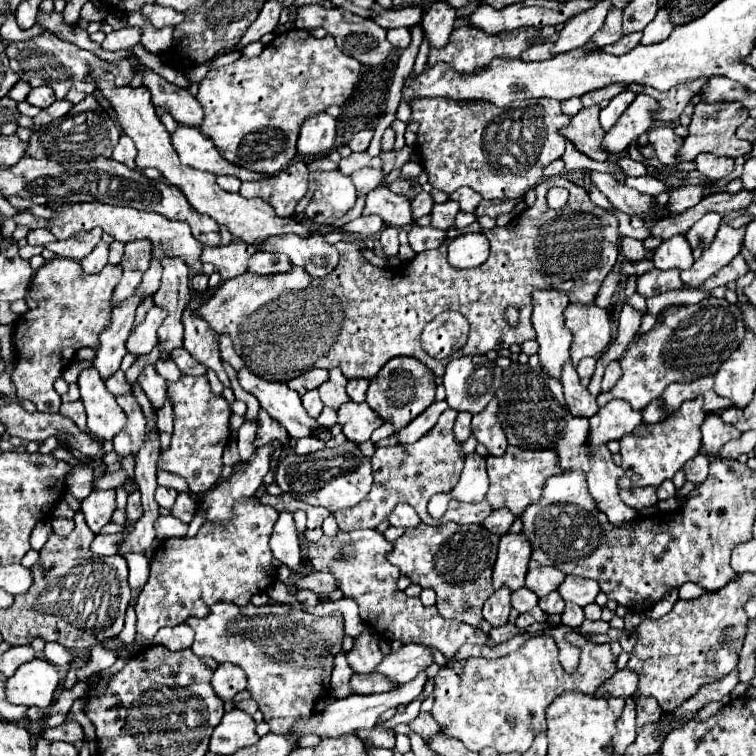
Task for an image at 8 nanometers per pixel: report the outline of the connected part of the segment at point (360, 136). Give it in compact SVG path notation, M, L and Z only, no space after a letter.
M361 130L361 132L357 132L357 134L353 136L349 148L351 148L353 152L365 152L365 150L369 148L371 138L373 138L373 130Z

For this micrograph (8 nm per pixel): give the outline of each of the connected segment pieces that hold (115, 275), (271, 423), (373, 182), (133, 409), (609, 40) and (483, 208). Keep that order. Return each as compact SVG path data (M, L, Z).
M55 258L35 274L29 296L35 298L39 306L13 324L17 368L11 380L21 400L31 400L41 412L59 412L61 396L55 392L53 382L75 360L79 348L99 348L99 334L111 324L113 290L121 274L119 264L107 264L99 274L87 276L79 262L67 258Z
M265 410L259 412L259 430L257 430L257 438L255 438L255 448L269 444L271 440L279 440L283 444L289 442L289 434L283 430L283 426L279 426L279 422L275 422Z
M362 168L351 175L358 196L367 195L371 190L379 186L381 184L381 178L382 173L373 172L373 168Z
M131 390L131 394L117 396L117 404L127 414L127 422L125 422L125 428L113 438L115 452L119 452L121 456L127 456L129 452L137 454L139 446L145 442L145 424L147 424L145 414L143 414L133 390Z
M611 8L609 14L607 14L607 20L605 24L595 32L595 36L591 38L591 42L597 46L597 48L603 48L607 44L613 44L615 40L621 38L621 10L615 10Z
M523 198L515 200L515 202L507 202L507 200L481 200L479 206L475 208L475 216L489 216L489 218L499 218L503 214L509 214L513 210L515 204L519 204Z

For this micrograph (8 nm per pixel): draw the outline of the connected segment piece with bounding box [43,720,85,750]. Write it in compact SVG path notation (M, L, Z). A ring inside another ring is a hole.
M67 720L67 722L63 722L61 726L57 726L57 728L49 730L49 732L43 732L43 738L69 742L69 744L73 744L77 750L83 748L83 740L85 740L83 728L81 728L77 722L73 722L73 720Z

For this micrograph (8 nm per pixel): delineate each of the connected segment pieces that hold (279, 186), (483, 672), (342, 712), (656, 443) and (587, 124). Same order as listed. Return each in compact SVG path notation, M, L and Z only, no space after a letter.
M291 162L285 170L259 182L243 182L239 194L243 198L267 200L279 216L289 216L297 202L307 194L309 172L305 162Z
M567 632L565 640L581 650L581 662L573 674L561 668L557 660L559 648L555 640L545 634L531 636L517 652L503 658L469 658L463 676L457 676L451 666L441 668L433 678L435 704L431 710L441 732L461 740L471 752L479 752L487 746L499 754L527 752L535 736L545 732L545 708L561 692L577 690L595 694L597 688L617 672L617 656L613 656L609 644L589 642L575 632Z
M425 672L419 674L415 680L407 682L407 684L401 684L397 690L391 690L391 692L383 692L383 694L371 694L371 696L349 696L345 700L335 700L327 706L327 710L323 714L313 714L311 720L307 722L297 722L295 724L295 736L301 738L301 736L307 736L307 734L317 734L317 736L329 736L329 738L337 738L337 736L343 736L343 734L349 734L349 732L357 732L361 728L373 728L375 722L379 720L381 712L385 712L387 708L397 708L401 704L409 704L413 702L415 698L419 698L419 694L423 692L423 686L425 686Z
M703 398L687 400L675 410L667 420L659 424L639 424L627 438L621 438L621 468L623 476L619 478L621 488L633 486L661 486L665 480L671 480L677 470L683 468L701 450L701 424L705 420Z
M589 106L579 110L577 116L571 118L569 126L563 130L563 136L571 140L583 154L597 162L605 162L609 158L607 152L599 150L599 142L603 140L603 128L599 124L599 106Z

